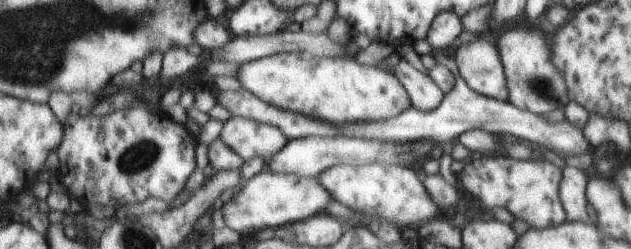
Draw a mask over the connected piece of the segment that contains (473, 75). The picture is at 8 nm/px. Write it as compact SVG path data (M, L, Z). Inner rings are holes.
M481 39L465 43L453 59L460 77L474 93L508 102L502 64L493 43Z

